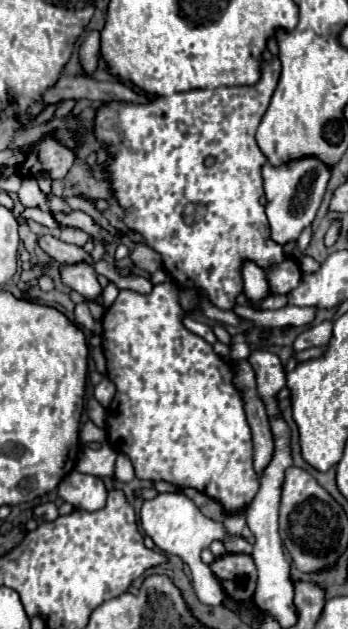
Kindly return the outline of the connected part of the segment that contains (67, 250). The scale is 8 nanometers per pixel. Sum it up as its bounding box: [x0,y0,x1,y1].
[39,235,95,265]

